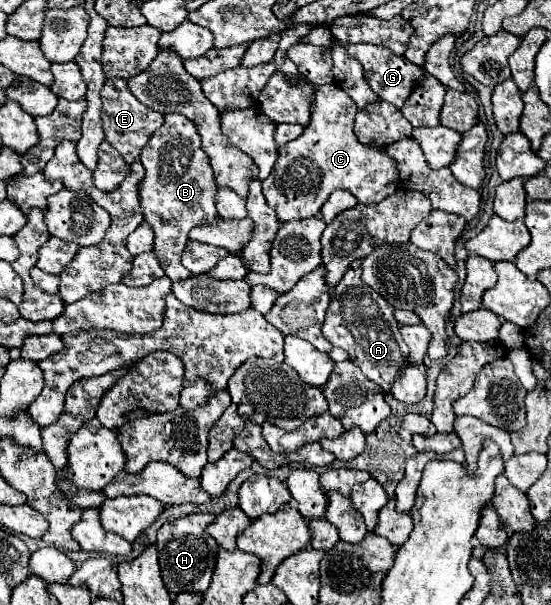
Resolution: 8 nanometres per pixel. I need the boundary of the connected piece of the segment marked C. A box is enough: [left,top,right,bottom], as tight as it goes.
[263,84,399,222]

